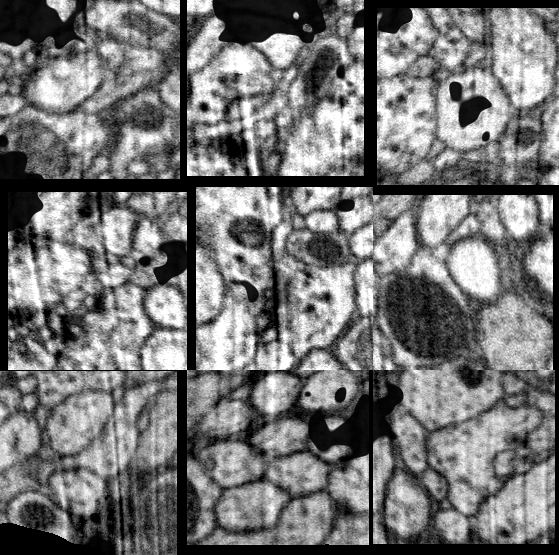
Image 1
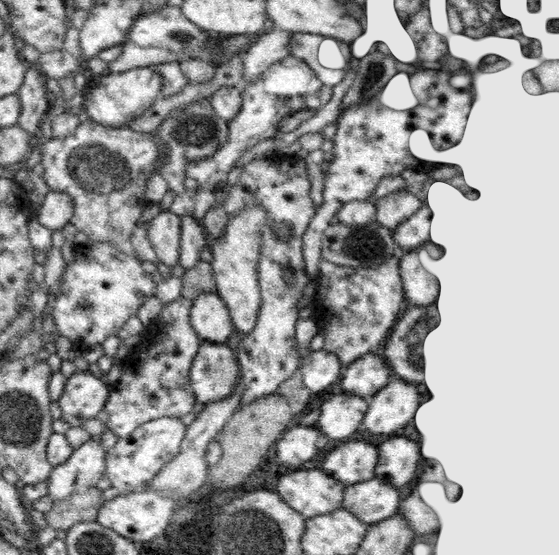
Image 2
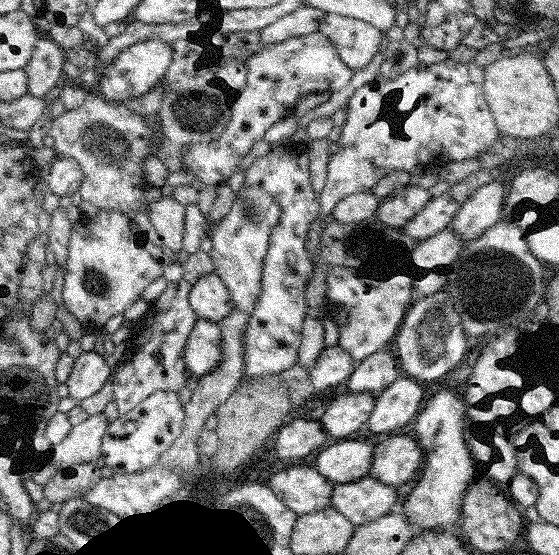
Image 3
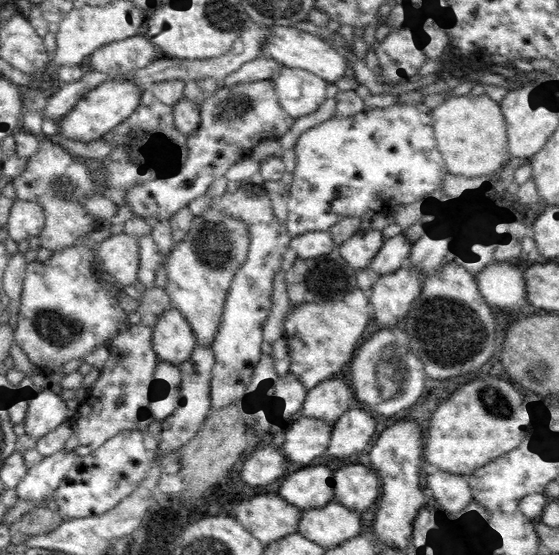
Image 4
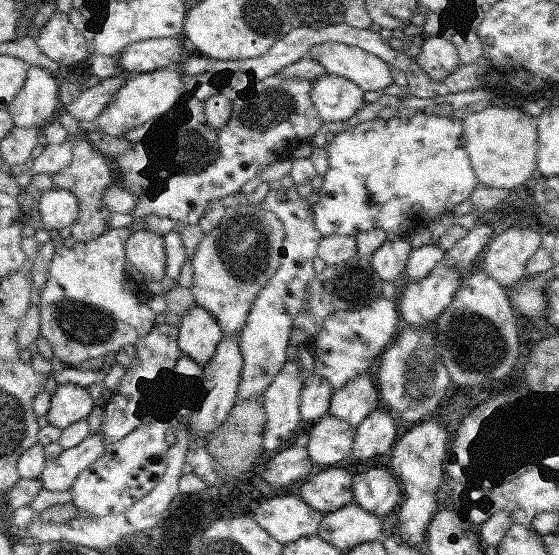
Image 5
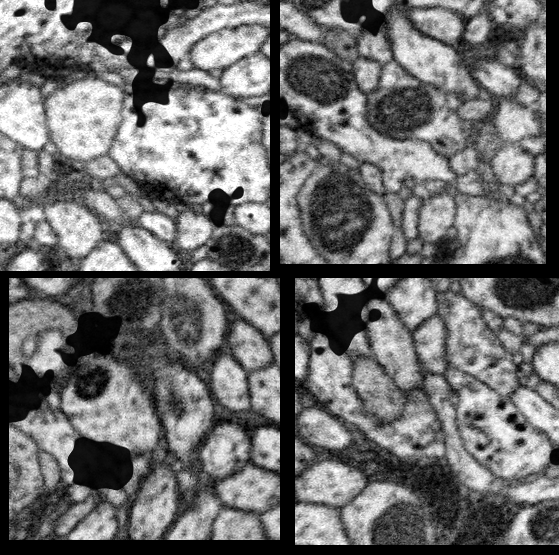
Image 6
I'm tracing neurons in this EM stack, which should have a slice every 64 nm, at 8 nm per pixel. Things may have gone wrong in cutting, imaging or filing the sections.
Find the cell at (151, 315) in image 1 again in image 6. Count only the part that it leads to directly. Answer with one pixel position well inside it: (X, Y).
(413, 299)

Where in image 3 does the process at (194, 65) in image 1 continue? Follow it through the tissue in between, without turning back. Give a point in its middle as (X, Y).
(304, 21)

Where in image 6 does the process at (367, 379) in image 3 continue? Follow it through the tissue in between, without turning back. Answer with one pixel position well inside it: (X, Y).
(249, 347)

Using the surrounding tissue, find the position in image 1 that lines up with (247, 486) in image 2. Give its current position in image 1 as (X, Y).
(170, 463)

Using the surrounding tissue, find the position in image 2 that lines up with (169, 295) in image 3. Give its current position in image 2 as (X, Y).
(170, 314)

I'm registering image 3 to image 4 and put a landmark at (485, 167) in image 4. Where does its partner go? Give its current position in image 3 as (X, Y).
(536, 125)

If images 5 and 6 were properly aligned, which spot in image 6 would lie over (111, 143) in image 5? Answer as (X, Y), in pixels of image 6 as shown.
(466, 109)

